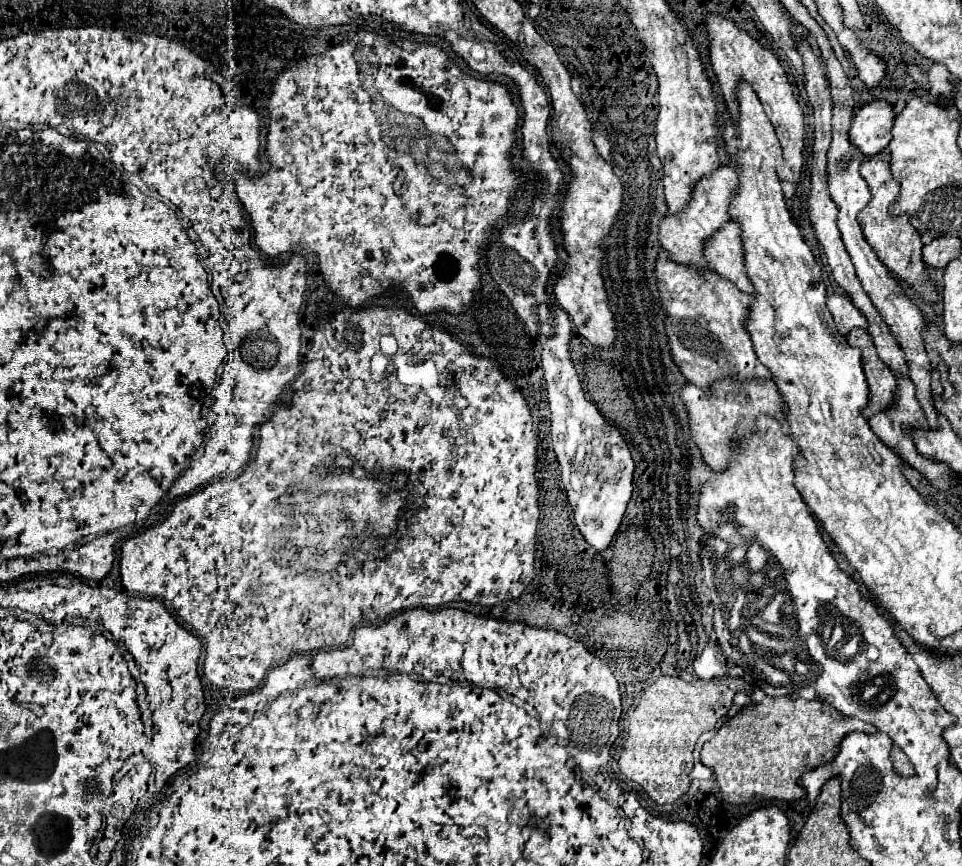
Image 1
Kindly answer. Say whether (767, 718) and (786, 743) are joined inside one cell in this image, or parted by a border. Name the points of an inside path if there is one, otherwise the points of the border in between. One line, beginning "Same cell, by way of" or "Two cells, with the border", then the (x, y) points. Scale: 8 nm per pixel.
Same cell, by way of (770, 735)

